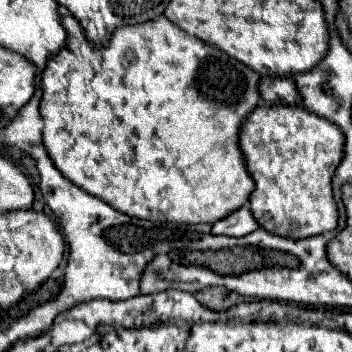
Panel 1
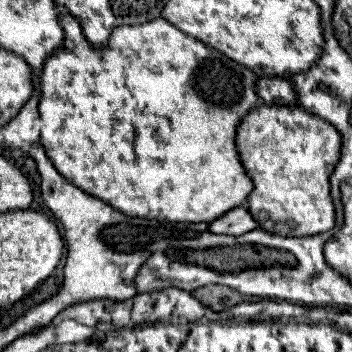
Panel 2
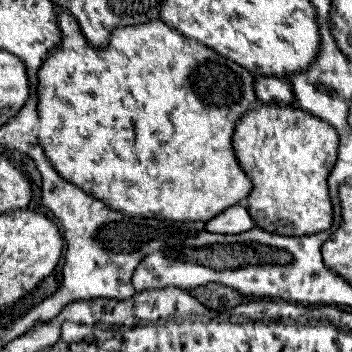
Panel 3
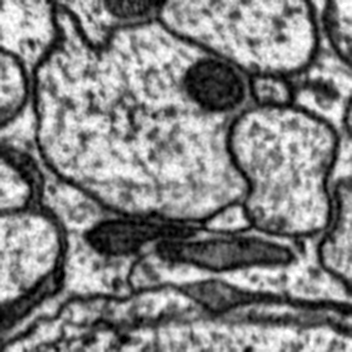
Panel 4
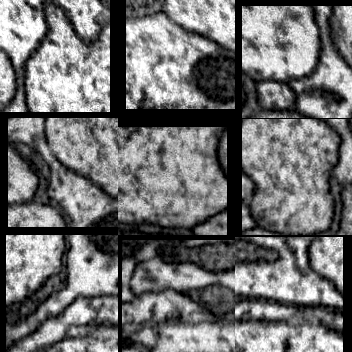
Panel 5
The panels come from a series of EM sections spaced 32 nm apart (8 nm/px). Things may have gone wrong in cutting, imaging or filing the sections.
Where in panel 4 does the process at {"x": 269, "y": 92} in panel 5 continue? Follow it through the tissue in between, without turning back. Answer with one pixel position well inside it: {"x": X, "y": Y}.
{"x": 268, "y": 90}

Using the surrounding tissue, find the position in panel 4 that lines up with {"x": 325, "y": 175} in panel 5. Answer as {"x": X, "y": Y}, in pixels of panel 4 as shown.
{"x": 319, "y": 174}

